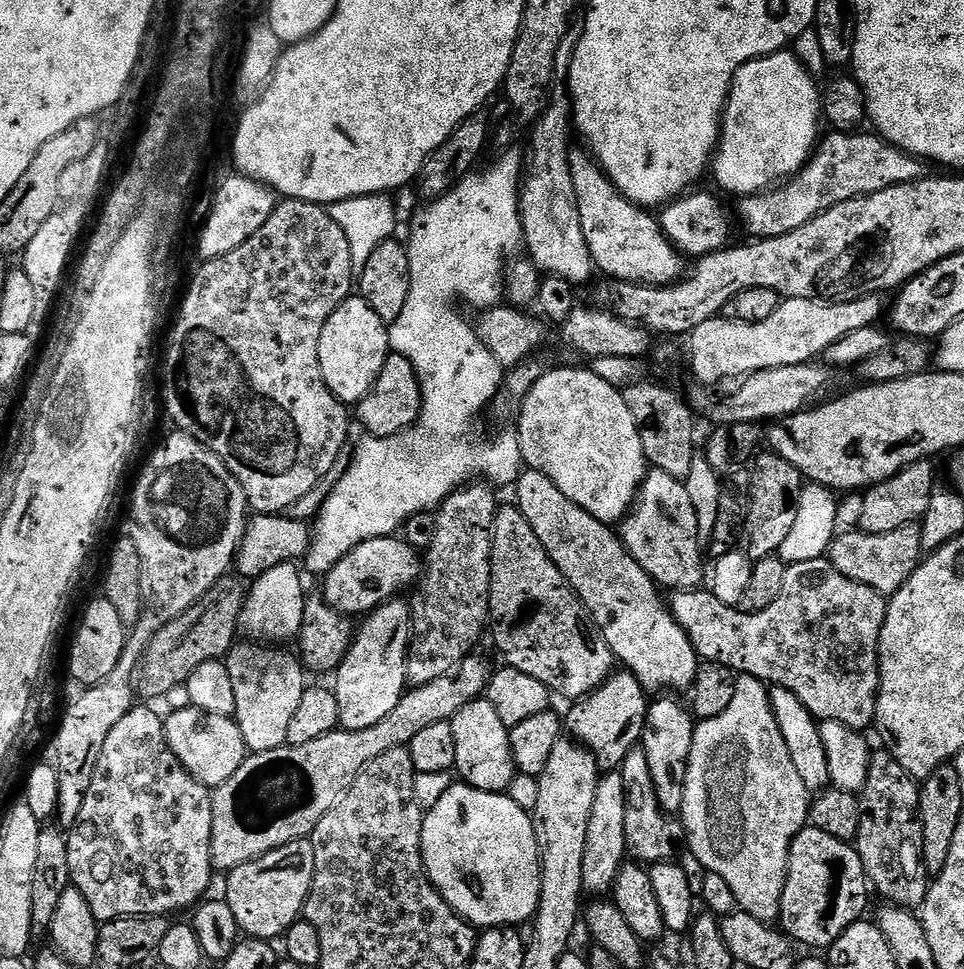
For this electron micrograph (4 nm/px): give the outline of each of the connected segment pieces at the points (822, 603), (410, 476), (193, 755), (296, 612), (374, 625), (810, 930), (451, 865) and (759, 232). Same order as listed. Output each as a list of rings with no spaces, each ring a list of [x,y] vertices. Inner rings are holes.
[[[821,558],[810,562],[789,564],[786,579],[782,581],[782,594],[778,594],[778,599],[761,612],[741,612],[739,607],[726,602],[718,602],[718,598],[714,598],[714,594],[710,590],[676,590],[671,593],[671,596],[672,616],[678,622],[678,626],[682,626],[682,630],[686,630],[686,638],[690,638],[701,661],[720,663],[722,666],[731,668],[737,674],[753,676],[763,680],[769,686],[790,690],[790,694],[794,694],[794,698],[798,698],[798,702],[802,702],[802,706],[806,706],[806,710],[810,710],[810,714],[816,717],[817,721],[842,722],[842,726],[850,726],[857,730],[873,727],[876,719],[876,696],[880,692],[880,635],[882,634],[882,622],[886,622],[886,610],[888,609],[885,593],[874,590],[870,586],[862,586],[862,582],[854,582],[850,578],[838,574],[838,570],[827,558]]]
[[[504,150],[500,157],[489,166],[485,172],[481,170],[473,170],[459,180],[455,186],[448,191],[444,196],[438,199],[425,203],[424,209],[417,214],[412,220],[412,225],[408,228],[408,240],[406,239],[406,247],[408,250],[408,261],[410,262],[410,274],[412,275],[412,285],[410,286],[410,298],[406,298],[406,306],[402,306],[402,314],[398,314],[398,318],[391,324],[388,329],[388,343],[391,351],[395,355],[406,358],[414,366],[414,370],[418,374],[418,382],[422,390],[422,410],[420,416],[416,419],[415,424],[411,424],[405,432],[399,432],[396,436],[369,436],[363,437],[364,441],[356,448],[356,453],[352,456],[352,461],[348,464],[348,469],[340,476],[340,481],[333,486],[328,492],[328,497],[324,500],[324,505],[320,508],[320,513],[316,516],[316,528],[311,529],[312,545],[308,547],[306,557],[306,565],[312,572],[320,572],[326,574],[337,564],[339,560],[344,558],[350,550],[354,550],[354,546],[358,546],[362,542],[366,542],[370,538],[382,538],[383,536],[397,535],[407,520],[415,518],[419,512],[428,511],[429,514],[435,513],[443,504],[444,499],[463,488],[469,482],[476,482],[483,478],[489,485],[497,486],[496,484],[515,485],[516,479],[520,477],[521,472],[525,471],[526,465],[522,458],[522,450],[520,449],[520,438],[515,431],[504,432],[501,436],[483,436],[472,423],[479,418],[483,412],[491,405],[492,399],[498,394],[500,383],[504,381],[506,369],[500,365],[498,358],[494,358],[494,354],[490,354],[490,350],[486,350],[486,346],[478,338],[475,327],[460,317],[460,312],[452,303],[455,300],[461,300],[464,304],[469,304],[475,310],[487,310],[495,308],[505,299],[506,296],[506,265],[509,263],[512,251],[517,247],[521,247],[524,239],[524,224],[520,220],[520,185],[522,183],[522,156],[516,152],[508,152],[512,150]]]
[[[193,706],[185,707],[163,717],[168,748],[199,784],[215,790],[230,778],[234,778],[234,770],[238,770],[238,766],[242,766],[242,762],[249,755],[246,742],[242,738],[242,730],[232,716],[208,713]]]
[[[295,563],[274,566],[266,574],[251,581],[240,611],[239,635],[245,641],[265,646],[284,646],[287,640],[295,641],[304,624],[304,584],[300,581],[300,572]]]
[[[404,598],[386,600],[363,617],[364,625],[354,632],[352,645],[340,667],[335,669],[334,691],[338,698],[340,728],[346,732],[370,730],[382,722],[403,698],[408,684],[408,644],[412,640],[412,609]]]
[[[805,826],[790,846],[779,927],[797,945],[826,950],[867,913],[864,911],[868,908],[868,892],[870,896],[870,881],[855,847],[847,840],[839,840],[831,834],[822,834],[822,830]]]
[[[453,782],[450,790],[438,798],[438,802],[424,812],[424,825],[422,826],[422,858],[424,868],[432,885],[442,894],[442,898],[456,911],[456,915],[467,920],[473,928],[483,930],[485,928],[506,928],[520,926],[523,920],[531,921],[536,914],[536,908],[540,904],[540,847],[536,841],[536,831],[532,825],[532,817],[518,802],[514,802],[503,792],[487,792],[472,788],[463,782]]]
[[[833,131],[827,135],[817,143],[812,156],[795,176],[769,188],[767,192],[755,192],[739,201],[740,220],[749,237],[769,240],[790,234],[790,230],[806,226],[806,222],[842,202],[878,194],[878,190],[890,190],[890,186],[922,180],[929,175],[930,168],[925,161],[887,144],[879,135],[860,136]]]

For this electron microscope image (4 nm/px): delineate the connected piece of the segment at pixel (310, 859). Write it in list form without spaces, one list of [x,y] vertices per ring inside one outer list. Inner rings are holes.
[[[311,839],[295,840],[270,850],[227,873],[226,899],[241,933],[253,940],[276,942],[291,924],[301,919],[314,882],[314,850]]]

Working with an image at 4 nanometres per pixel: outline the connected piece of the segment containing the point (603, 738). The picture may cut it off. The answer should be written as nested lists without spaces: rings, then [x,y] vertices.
[[[627,670],[617,671],[595,692],[573,703],[566,712],[566,732],[578,744],[591,752],[601,773],[615,772],[622,766],[626,754],[641,743],[644,723],[650,703],[649,693]]]

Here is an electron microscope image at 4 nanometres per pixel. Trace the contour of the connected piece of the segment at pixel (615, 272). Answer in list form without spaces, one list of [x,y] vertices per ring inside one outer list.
[[[573,147],[568,154],[574,198],[582,218],[582,234],[592,255],[592,263],[612,282],[649,284],[666,288],[686,272],[685,257],[664,236],[659,219],[651,211],[631,204],[612,184],[612,179],[583,147]]]

